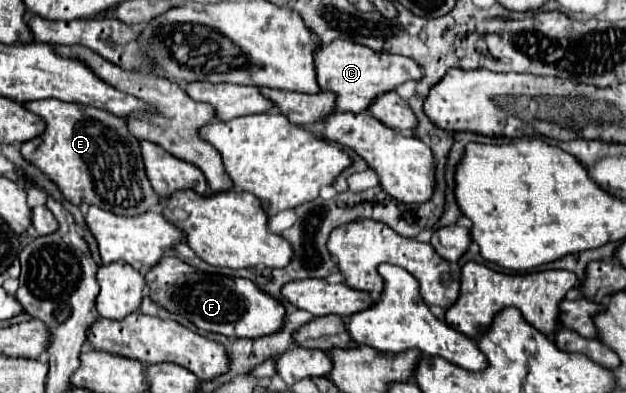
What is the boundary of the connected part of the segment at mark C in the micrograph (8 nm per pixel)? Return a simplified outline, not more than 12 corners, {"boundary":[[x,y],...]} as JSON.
{"boundary":[[354,45],[314,51],[336,111],[362,113],[378,93],[420,79],[416,61]]}

